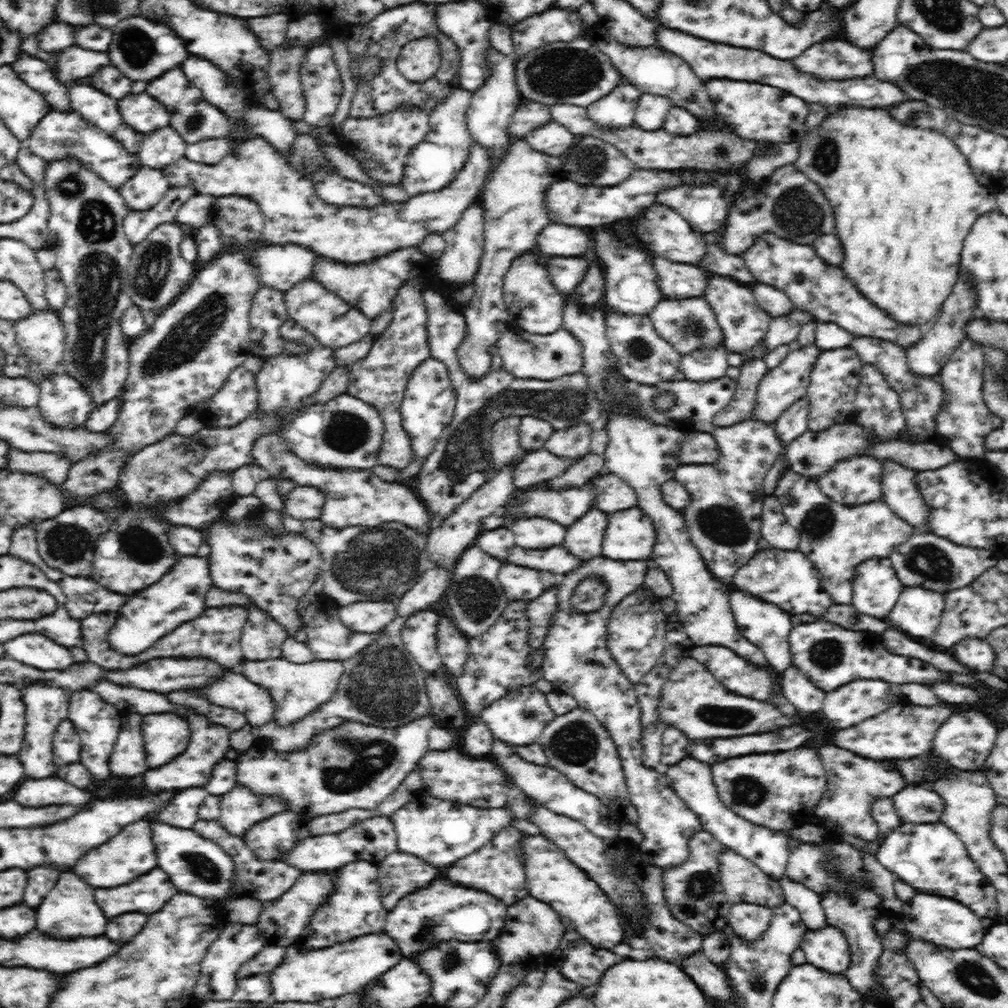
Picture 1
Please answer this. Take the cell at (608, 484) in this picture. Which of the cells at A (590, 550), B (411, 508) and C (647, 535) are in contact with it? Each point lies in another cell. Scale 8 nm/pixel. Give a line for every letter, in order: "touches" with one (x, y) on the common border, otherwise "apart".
A: touches (600, 510)
B: apart
C: touches (622, 509)

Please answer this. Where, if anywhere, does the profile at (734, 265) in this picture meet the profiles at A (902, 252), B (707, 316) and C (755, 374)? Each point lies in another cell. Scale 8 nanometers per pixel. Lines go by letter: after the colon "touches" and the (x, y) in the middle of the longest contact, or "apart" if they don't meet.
A: apart
B: apart
C: apart

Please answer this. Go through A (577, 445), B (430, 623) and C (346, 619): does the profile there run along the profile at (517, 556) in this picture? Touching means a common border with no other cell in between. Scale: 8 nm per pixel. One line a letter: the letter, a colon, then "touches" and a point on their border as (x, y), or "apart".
A: apart
B: apart
C: apart

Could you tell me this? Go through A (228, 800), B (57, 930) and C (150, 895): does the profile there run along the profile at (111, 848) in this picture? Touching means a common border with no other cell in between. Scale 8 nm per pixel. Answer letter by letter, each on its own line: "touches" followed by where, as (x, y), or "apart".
A: apart
B: touches (82, 878)
C: touches (127, 882)

